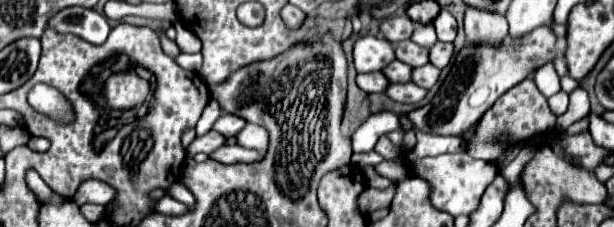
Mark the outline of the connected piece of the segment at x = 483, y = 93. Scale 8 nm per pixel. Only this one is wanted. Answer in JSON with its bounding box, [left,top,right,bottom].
[407,29,567,135]

